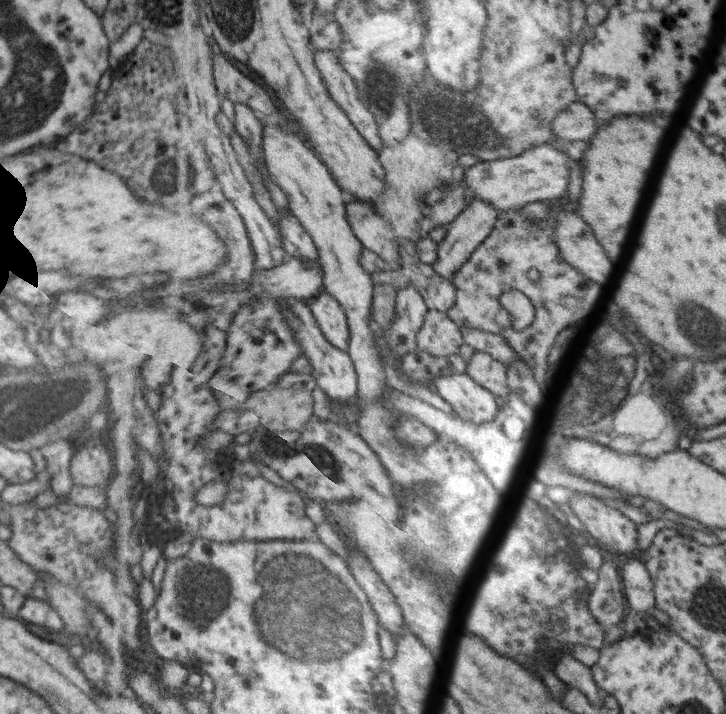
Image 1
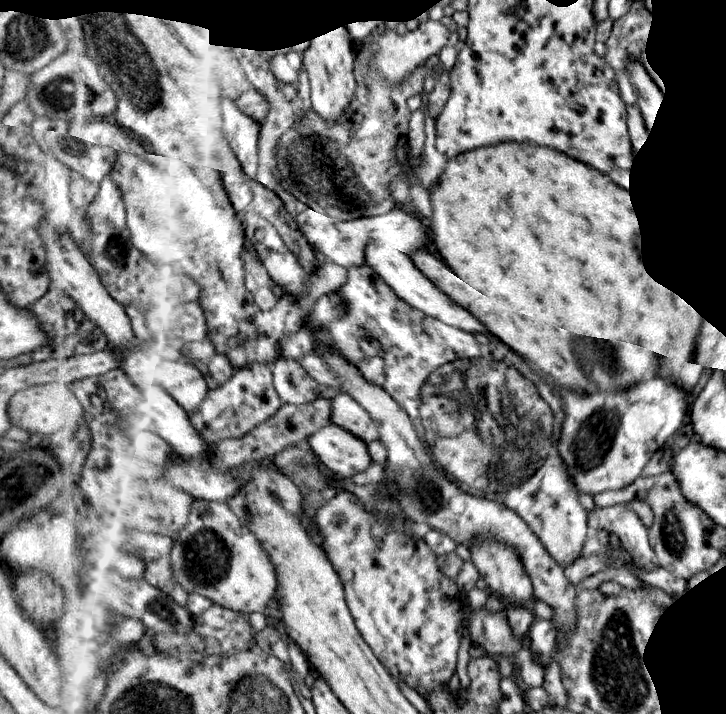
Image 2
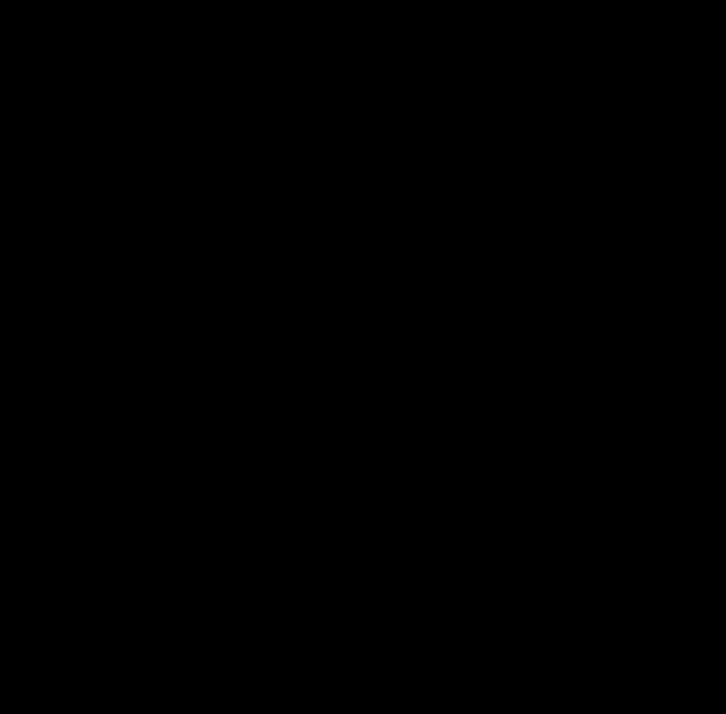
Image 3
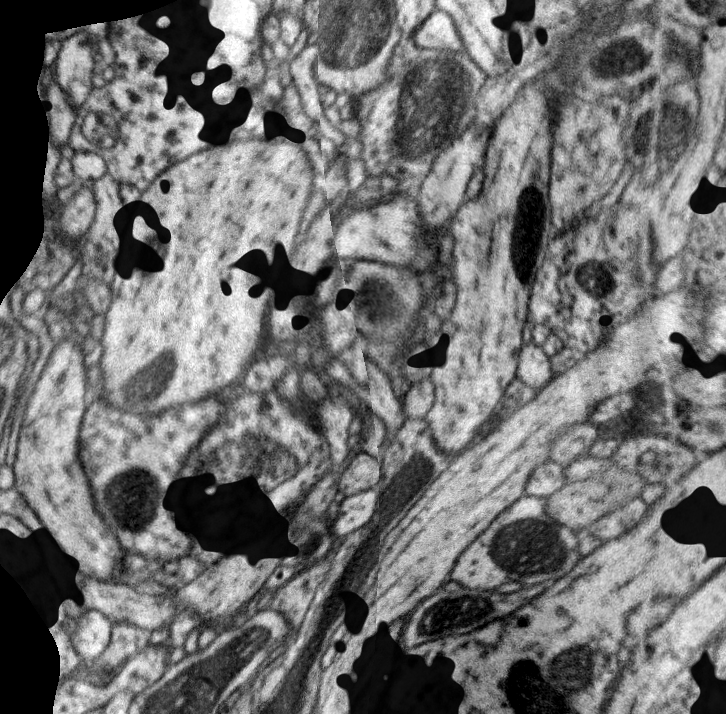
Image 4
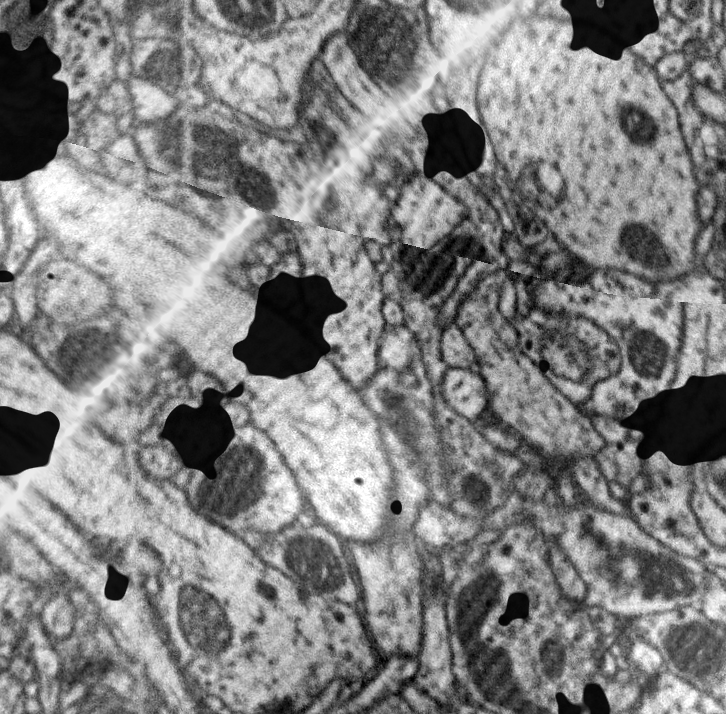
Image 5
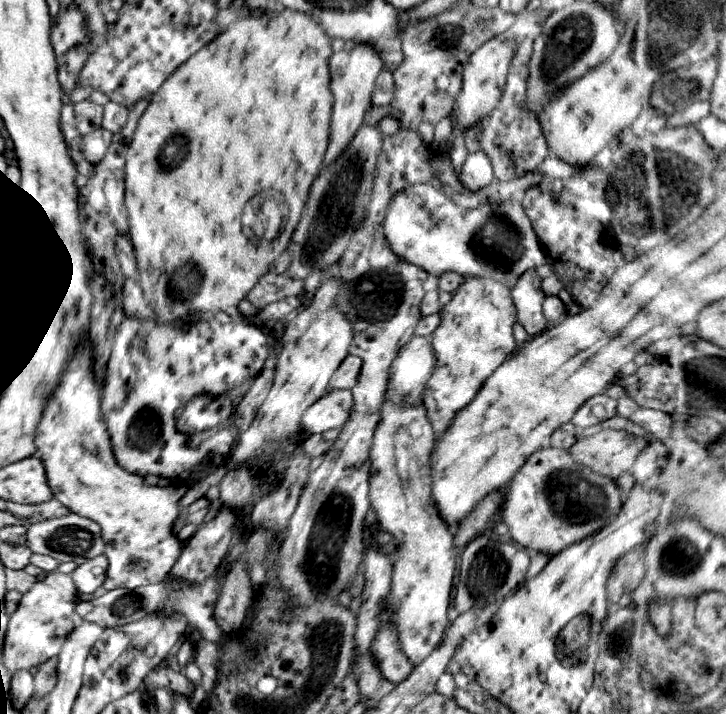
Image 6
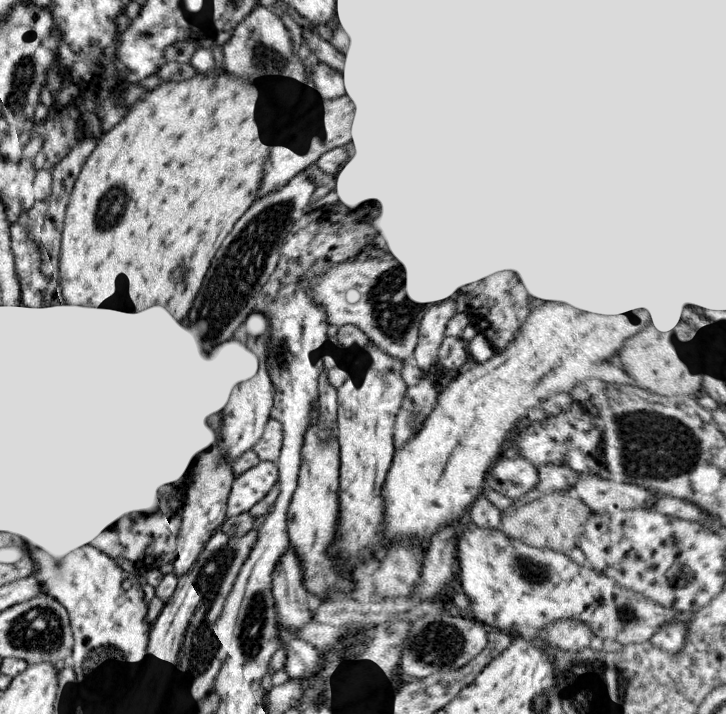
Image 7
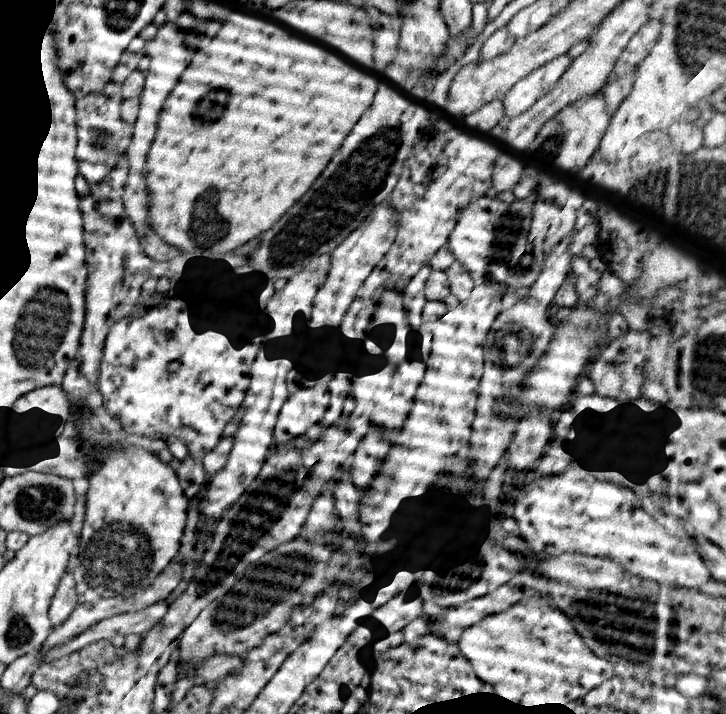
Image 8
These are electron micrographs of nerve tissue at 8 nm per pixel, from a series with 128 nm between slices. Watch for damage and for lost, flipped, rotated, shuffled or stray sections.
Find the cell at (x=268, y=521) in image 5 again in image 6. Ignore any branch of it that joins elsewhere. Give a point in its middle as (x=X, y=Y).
(x=549, y=503)

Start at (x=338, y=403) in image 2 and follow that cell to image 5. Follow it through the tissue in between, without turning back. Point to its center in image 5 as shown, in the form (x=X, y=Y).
(x=457, y=353)

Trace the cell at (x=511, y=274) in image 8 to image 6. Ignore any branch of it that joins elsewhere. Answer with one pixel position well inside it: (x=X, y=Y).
(x=494, y=244)

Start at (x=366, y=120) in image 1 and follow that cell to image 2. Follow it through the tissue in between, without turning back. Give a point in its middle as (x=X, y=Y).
(x=244, y=134)

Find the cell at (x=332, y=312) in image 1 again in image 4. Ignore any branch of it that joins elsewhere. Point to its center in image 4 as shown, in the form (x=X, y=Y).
(x=533, y=367)

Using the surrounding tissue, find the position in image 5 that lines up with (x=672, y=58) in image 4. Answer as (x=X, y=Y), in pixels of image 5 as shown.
(x=174, y=8)

